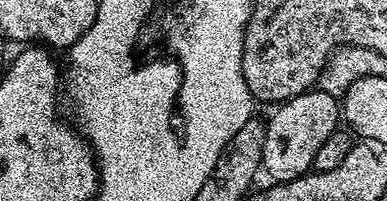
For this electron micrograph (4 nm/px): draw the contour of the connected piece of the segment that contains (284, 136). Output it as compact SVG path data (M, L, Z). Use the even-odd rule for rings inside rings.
M308 91L282 102L271 118L266 118L263 131L263 163L265 173L275 183L292 181L312 172L313 155L341 125L341 105L333 96L322 91Z

